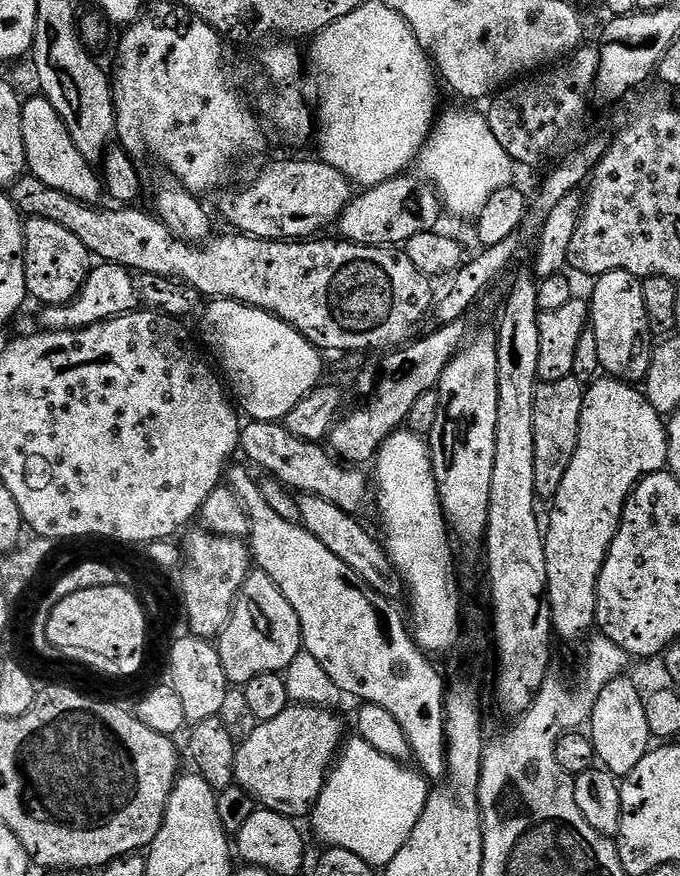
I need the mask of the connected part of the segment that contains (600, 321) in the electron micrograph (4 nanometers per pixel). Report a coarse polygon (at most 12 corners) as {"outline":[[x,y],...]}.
{"outline":[[627,267],[597,277],[590,332],[605,373],[641,375],[646,284]]}

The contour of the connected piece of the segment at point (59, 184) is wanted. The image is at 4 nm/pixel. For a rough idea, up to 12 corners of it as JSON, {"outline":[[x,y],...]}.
{"outline":[[43,95],[18,125],[33,177],[60,193],[104,190]]}

